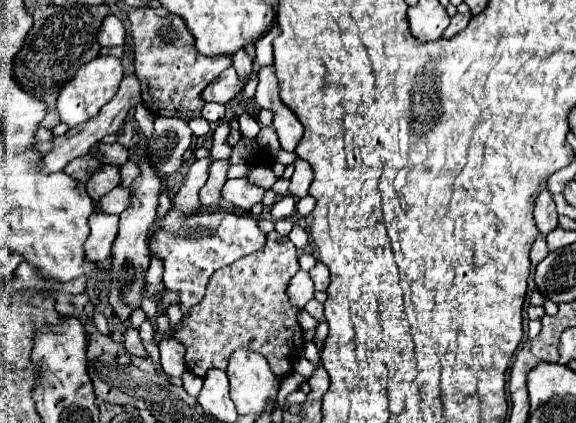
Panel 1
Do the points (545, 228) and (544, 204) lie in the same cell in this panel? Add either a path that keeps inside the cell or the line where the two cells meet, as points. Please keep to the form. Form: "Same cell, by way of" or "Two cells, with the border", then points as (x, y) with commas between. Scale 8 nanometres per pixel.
Same cell, by way of (543, 216)

